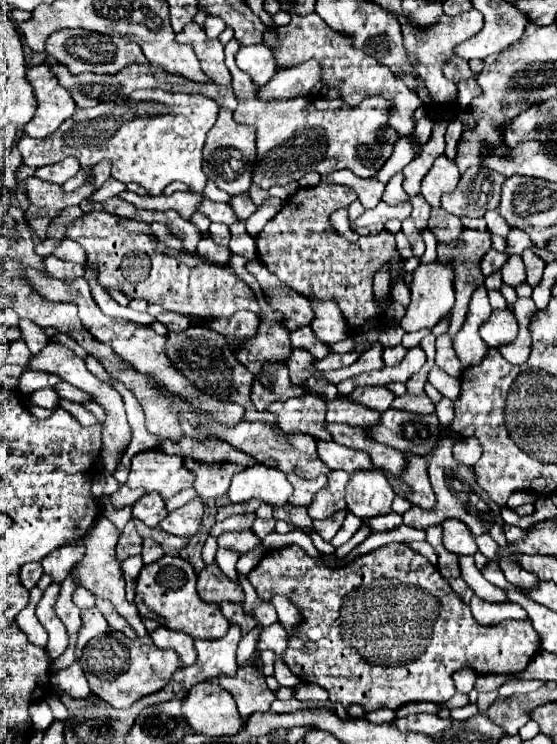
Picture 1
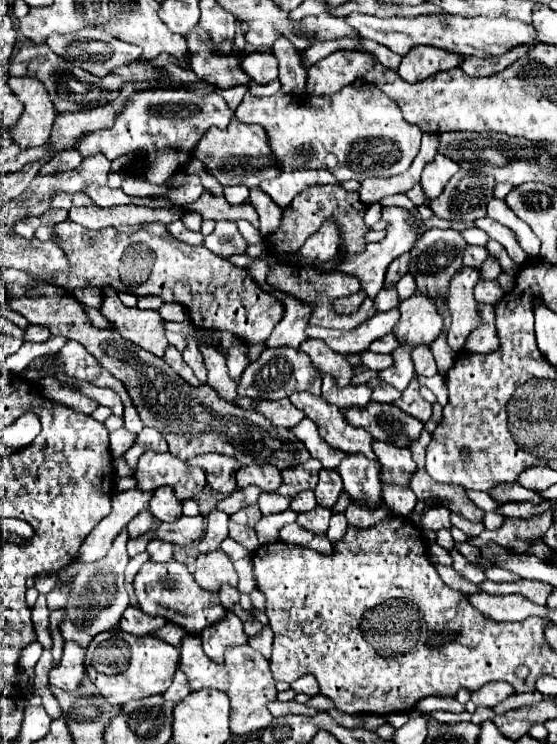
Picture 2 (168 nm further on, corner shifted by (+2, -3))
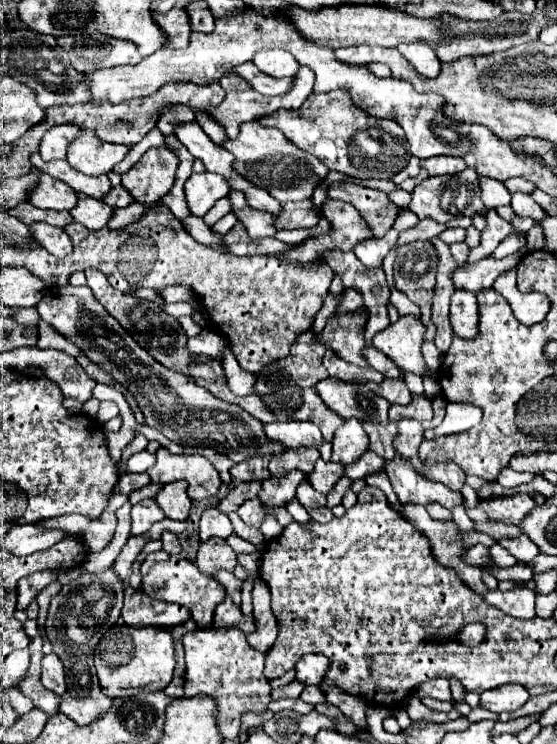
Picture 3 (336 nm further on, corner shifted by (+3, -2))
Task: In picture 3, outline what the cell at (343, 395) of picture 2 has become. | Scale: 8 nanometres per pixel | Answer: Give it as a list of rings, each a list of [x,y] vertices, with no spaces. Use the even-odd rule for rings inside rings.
[[[326,350],[324,354],[324,366],[334,378],[342,378],[346,382],[382,382],[384,374],[376,372],[374,368],[362,368],[362,366],[352,366],[344,362],[338,354],[332,354],[332,350]]]

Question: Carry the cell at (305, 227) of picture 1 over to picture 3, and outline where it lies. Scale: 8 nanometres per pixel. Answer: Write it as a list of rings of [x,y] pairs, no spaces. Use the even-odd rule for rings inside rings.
[[[330,184],[328,198],[340,198],[344,202],[350,202],[368,222],[372,238],[381,238],[382,234],[386,234],[398,216],[398,206],[388,200],[386,192],[364,188],[360,184]]]

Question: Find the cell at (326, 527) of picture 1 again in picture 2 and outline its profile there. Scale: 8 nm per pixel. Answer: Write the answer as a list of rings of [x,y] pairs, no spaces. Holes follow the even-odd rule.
[[[317,505],[315,509],[311,509],[311,511],[307,511],[307,513],[301,513],[301,515],[297,517],[297,523],[299,523],[303,529],[307,529],[307,531],[313,531],[313,533],[317,533],[317,535],[327,535],[331,515],[333,515],[331,509]]]

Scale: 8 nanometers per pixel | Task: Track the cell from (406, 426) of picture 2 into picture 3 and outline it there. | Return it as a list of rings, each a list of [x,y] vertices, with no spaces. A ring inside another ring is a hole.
[[[326,378],[326,380],[320,380],[318,384],[316,384],[316,392],[318,392],[318,396],[322,398],[322,402],[330,408],[330,410],[334,410],[336,414],[340,414],[342,418],[358,418],[360,422],[366,422],[366,420],[370,420],[370,422],[382,422],[382,424],[388,424],[390,420],[388,420],[388,402],[384,400],[384,398],[380,398],[380,396],[376,396],[366,384],[362,384],[362,382],[344,382],[344,380],[340,380],[340,378]]]

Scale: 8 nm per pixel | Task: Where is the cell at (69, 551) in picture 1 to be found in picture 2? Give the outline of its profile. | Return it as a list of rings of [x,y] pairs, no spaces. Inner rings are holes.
[[[39,595],[35,607],[33,607],[33,627],[37,633],[37,641],[45,647],[51,649],[53,647],[53,639],[49,633],[49,609],[45,603],[45,595]]]

